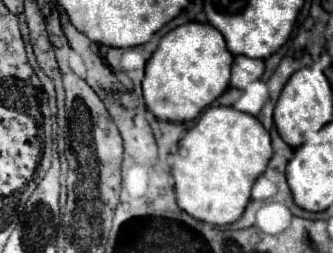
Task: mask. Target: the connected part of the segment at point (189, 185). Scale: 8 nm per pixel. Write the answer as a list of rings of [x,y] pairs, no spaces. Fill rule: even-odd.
[[[227,106],[207,108],[179,142],[179,160],[171,170],[179,208],[217,226],[237,222],[251,200],[253,182],[265,172],[271,156],[271,138],[255,116]]]

